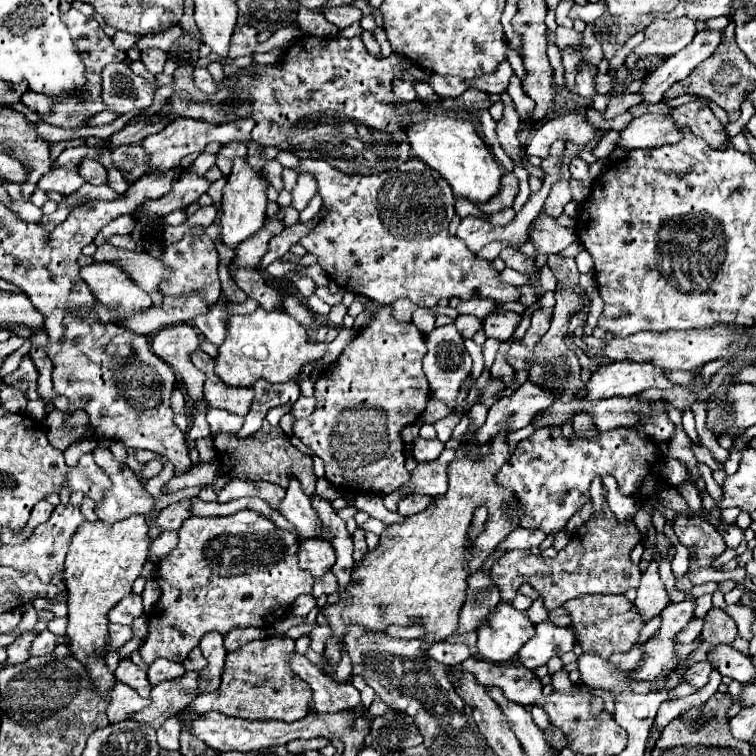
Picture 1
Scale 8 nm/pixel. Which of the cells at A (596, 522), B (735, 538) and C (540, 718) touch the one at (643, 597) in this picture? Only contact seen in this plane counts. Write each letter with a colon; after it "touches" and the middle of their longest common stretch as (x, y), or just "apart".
A: touches (639, 581)
B: apart
C: apart

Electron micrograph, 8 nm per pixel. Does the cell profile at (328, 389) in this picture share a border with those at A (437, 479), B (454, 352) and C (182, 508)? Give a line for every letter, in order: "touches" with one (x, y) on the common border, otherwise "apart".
A: touches (407, 481)
B: touches (422, 366)
C: apart

